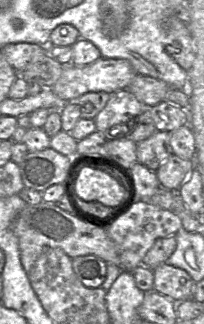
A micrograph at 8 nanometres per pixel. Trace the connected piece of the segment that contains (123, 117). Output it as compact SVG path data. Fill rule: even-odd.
M128 89L109 94L103 109L96 115L96 130L107 140L126 138L132 131L136 118L147 110Z

